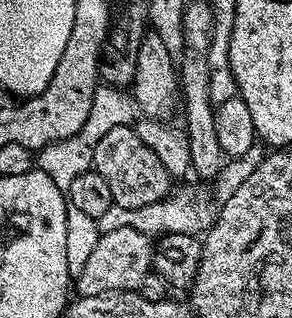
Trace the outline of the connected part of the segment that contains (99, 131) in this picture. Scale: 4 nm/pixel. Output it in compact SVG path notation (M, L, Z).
M97 84L94 91L94 103L90 105L90 115L84 126L70 139L62 139L58 143L52 143L39 150L39 169L46 175L50 175L50 179L54 179L54 183L59 189L68 190L70 183L74 183L74 179L78 179L78 175L87 173L93 168L92 156L98 139L102 139L102 135L106 135L106 131L114 131L114 127L132 125L135 117L138 117L136 103L127 92L121 91L114 85Z

